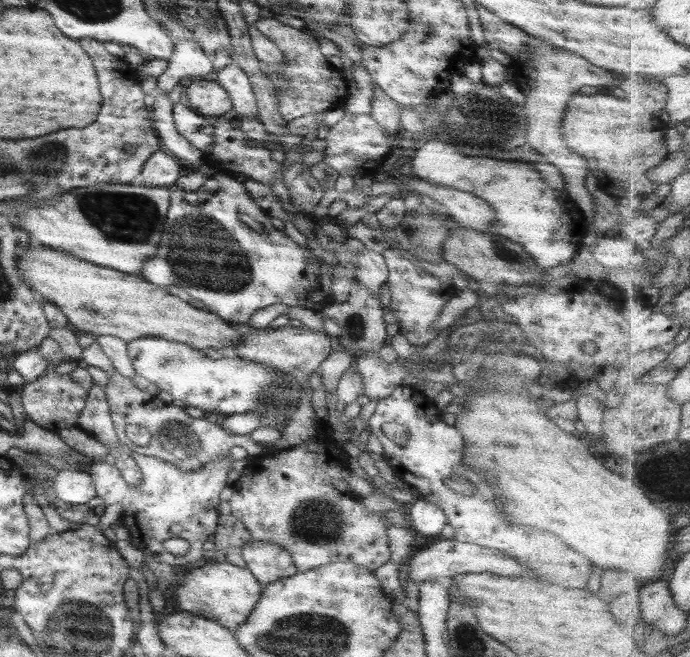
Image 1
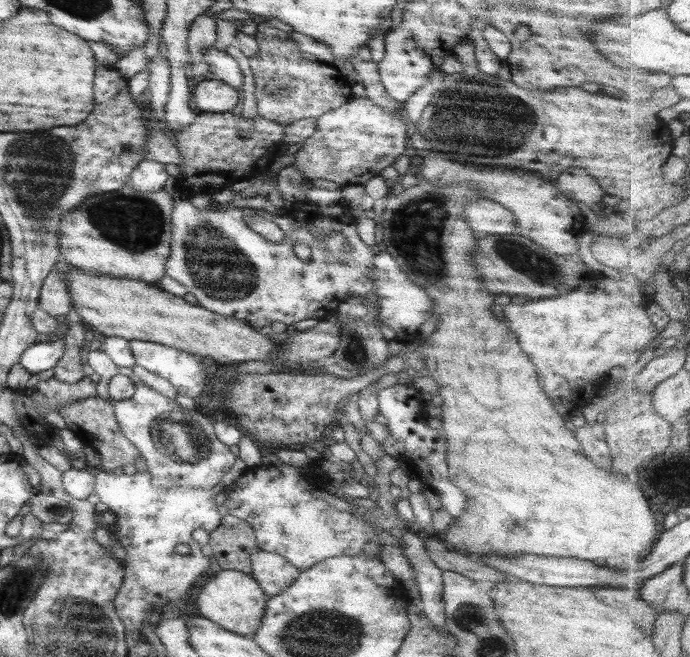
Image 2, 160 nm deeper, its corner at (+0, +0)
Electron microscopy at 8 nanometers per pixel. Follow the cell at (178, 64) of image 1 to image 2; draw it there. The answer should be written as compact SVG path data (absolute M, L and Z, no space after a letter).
M196 16L188 28L187 50L190 54L190 64L186 66L186 75L191 79L191 65L197 62L200 52L207 47L211 47L215 40L215 21L211 16Z

